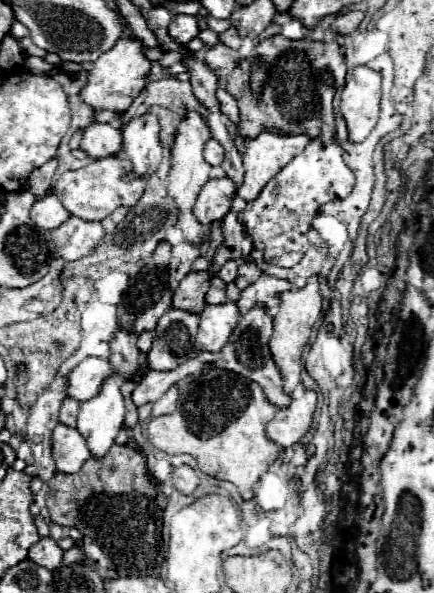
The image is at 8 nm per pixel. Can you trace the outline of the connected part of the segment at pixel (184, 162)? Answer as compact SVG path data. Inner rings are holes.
M188 110L186 116L182 118L178 130L176 130L176 140L174 140L174 148L172 148L172 168L170 168L170 176L168 176L168 194L174 198L176 206L180 208L180 218L178 218L178 228L184 232L184 238L192 244L198 244L202 240L204 232L204 224L200 224L194 214L192 214L192 206L198 198L200 188L208 182L210 178L210 170L212 166L204 160L202 150L204 144L212 138L210 128L206 124L206 120L196 112L196 110Z

